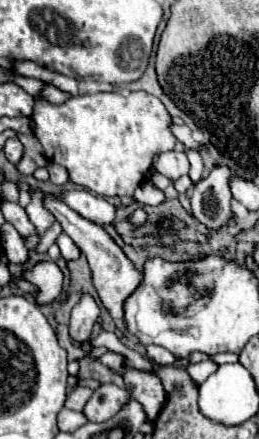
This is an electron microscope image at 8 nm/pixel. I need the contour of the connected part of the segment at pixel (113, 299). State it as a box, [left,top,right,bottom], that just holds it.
[43,195,141,337]

